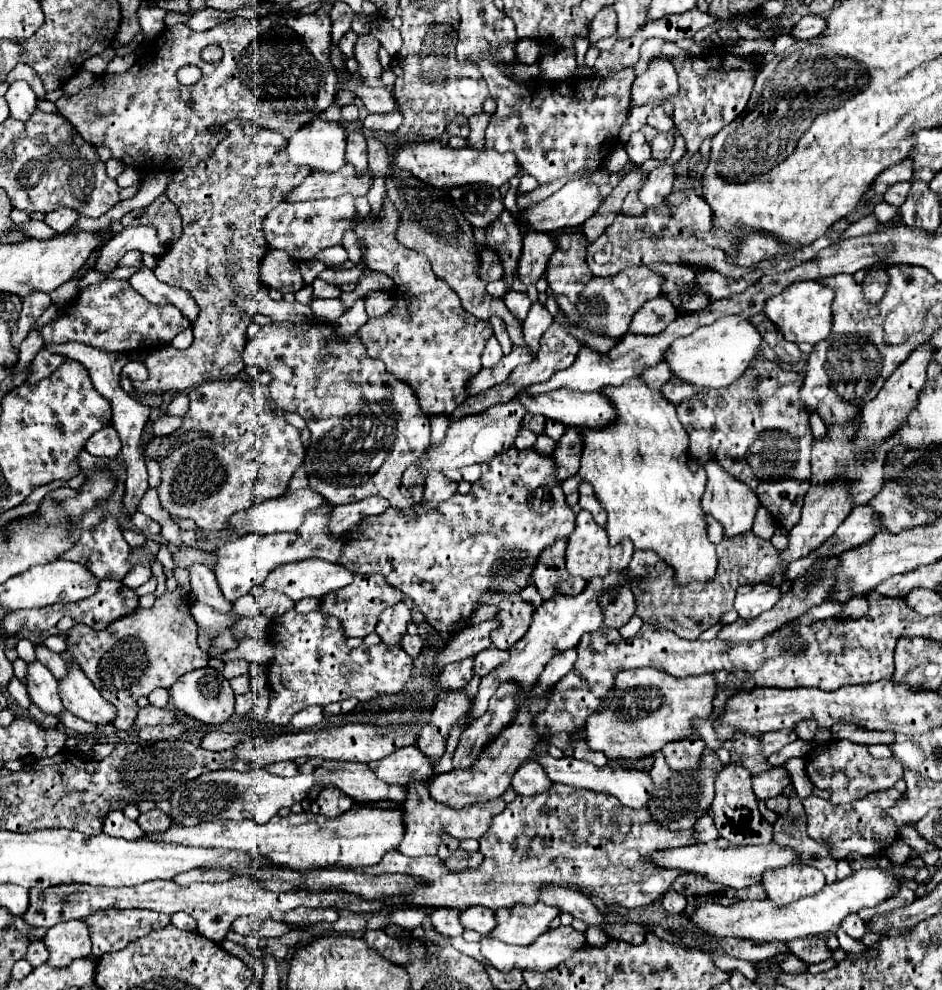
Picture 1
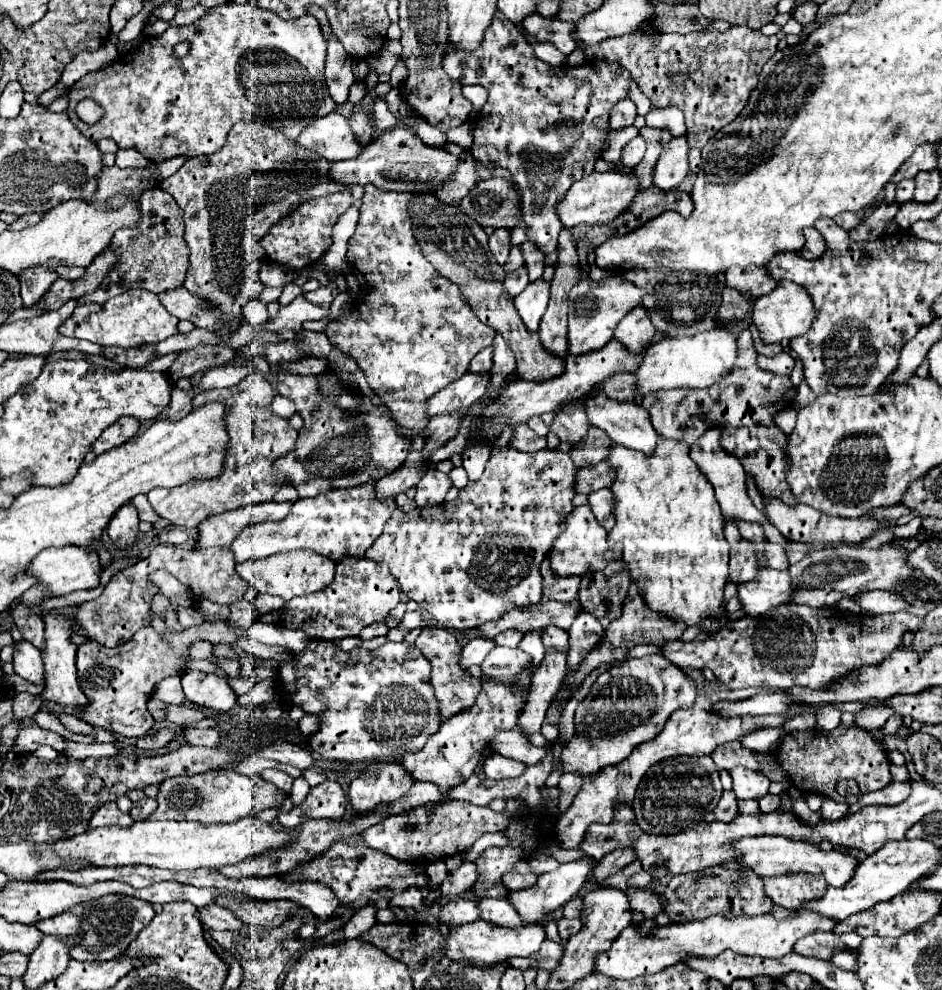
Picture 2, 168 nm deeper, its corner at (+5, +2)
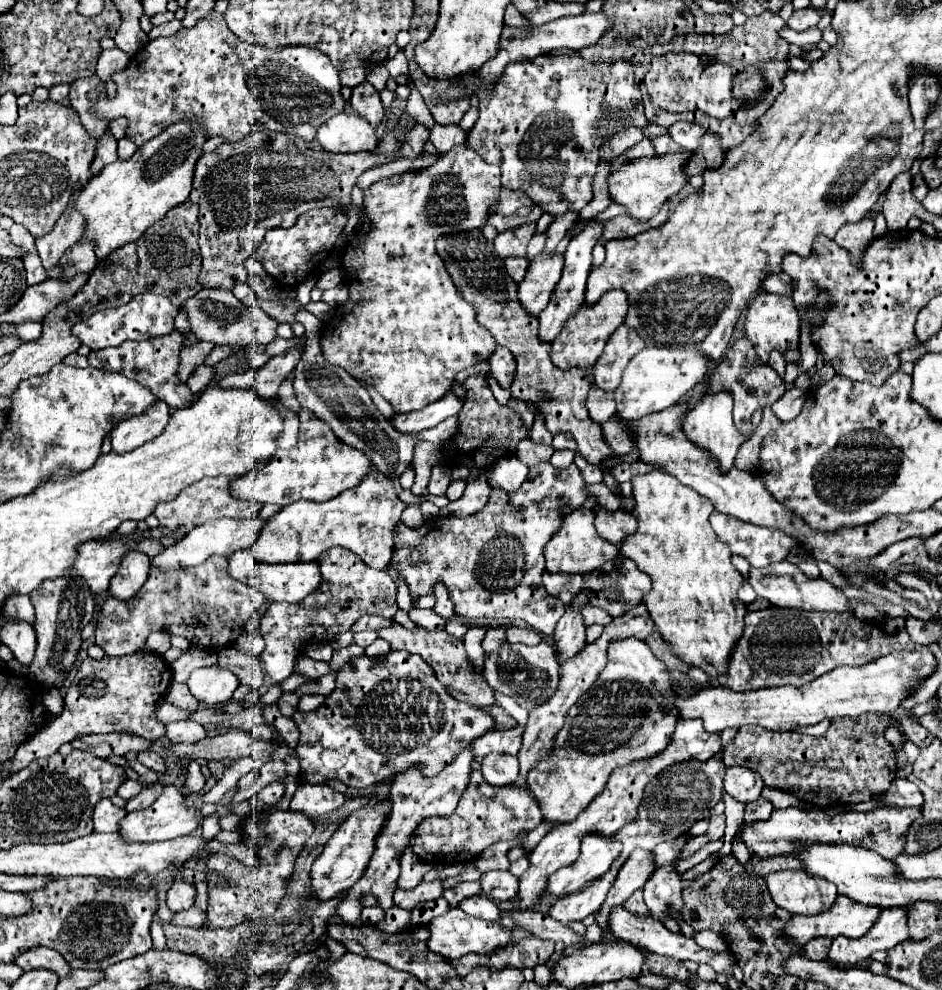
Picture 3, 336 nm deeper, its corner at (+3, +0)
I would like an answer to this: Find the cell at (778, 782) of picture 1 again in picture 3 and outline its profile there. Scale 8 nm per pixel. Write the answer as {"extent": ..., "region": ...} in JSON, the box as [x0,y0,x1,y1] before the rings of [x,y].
{"extent":[724,767,764,803],"region":[[[728,767],[724,775],[724,791],[742,803],[750,803],[760,797],[764,781],[758,773],[746,767]]]}

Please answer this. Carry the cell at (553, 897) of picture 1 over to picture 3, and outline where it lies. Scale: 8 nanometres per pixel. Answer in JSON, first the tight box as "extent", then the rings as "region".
{"extent":[480,871,518,901],"region":[[[488,871],[480,875],[482,893],[494,901],[510,901],[518,895],[518,877],[510,871]]]}

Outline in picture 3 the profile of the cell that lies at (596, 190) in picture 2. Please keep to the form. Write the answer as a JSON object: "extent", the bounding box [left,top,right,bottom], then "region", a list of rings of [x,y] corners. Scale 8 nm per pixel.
{"extent":[608,153,694,221],"region":[[[670,153],[660,157],[642,157],[620,165],[616,171],[608,175],[608,191],[612,201],[626,205],[630,209],[630,215],[634,215],[640,221],[652,219],[662,209],[662,205],[674,195],[678,195],[688,183],[684,167],[692,157],[694,153]]]}

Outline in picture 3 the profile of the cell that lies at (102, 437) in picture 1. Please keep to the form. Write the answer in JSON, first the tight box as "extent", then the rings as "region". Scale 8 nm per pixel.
{"extent":[112,401,170,453],"region":[[[154,401],[142,415],[134,415],[120,421],[112,431],[112,451],[128,453],[146,441],[158,437],[170,421],[170,407],[162,401]]]}

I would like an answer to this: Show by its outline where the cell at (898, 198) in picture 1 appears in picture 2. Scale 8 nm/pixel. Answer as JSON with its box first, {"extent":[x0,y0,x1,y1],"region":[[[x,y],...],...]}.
{"extent":[896,179,914,203],"region":[[[906,179],[906,181],[900,181],[896,185],[896,203],[904,203],[904,201],[910,201],[912,199],[912,193],[914,193],[914,179]]]}

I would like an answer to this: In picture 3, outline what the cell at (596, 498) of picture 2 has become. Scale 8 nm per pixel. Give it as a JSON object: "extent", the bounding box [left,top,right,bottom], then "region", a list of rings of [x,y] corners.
{"extent":[596,509,638,545],"region":[[[600,509],[596,513],[596,533],[612,545],[620,545],[622,539],[636,533],[636,529],[638,521],[626,511],[610,513],[606,509]]]}

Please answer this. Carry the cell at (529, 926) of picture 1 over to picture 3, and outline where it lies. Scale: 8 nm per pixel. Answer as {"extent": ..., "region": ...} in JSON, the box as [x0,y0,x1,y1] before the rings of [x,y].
{"extent":[548,833,622,895],"region":[[[588,833],[582,839],[582,849],[578,859],[550,877],[548,893],[570,895],[584,889],[590,881],[602,877],[620,853],[622,853],[620,841],[600,837],[598,833]]]}

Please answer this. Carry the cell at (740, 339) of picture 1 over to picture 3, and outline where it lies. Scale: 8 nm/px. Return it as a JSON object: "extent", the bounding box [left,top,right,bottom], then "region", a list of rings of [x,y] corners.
{"extent":[614,349,708,421],"region":[[[642,349],[628,363],[622,375],[622,383],[614,391],[616,417],[620,421],[638,421],[650,413],[658,413],[666,407],[680,403],[686,393],[696,387],[708,373],[708,359],[700,351],[690,349]]]}

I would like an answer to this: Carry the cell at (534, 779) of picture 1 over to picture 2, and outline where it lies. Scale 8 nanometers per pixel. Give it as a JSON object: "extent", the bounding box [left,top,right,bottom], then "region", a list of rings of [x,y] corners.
{"extent":[484,753,526,779],"region":[[[492,753],[484,759],[484,773],[488,779],[512,779],[520,777],[520,773],[526,771],[526,765],[520,761],[512,761],[508,757],[502,757],[500,753]]]}

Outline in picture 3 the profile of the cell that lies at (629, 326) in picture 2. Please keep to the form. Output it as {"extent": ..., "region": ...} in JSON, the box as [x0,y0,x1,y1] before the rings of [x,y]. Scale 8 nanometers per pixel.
{"extent":[592,327,644,391],"region":[[[618,327],[618,331],[614,331],[614,335],[608,339],[602,355],[592,367],[594,383],[602,391],[614,391],[622,379],[624,367],[638,351],[642,351],[642,347],[644,343],[632,327]]]}

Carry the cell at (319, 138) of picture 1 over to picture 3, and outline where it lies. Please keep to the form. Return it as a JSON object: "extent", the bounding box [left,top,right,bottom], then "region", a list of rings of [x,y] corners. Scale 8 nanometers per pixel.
{"extent":[316,113,378,153],"region":[[[356,113],[334,115],[318,129],[316,139],[330,153],[372,151],[378,143],[374,127]]]}

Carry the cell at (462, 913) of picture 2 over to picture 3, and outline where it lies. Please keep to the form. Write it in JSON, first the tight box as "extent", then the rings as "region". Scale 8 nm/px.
{"extent":[460,895,500,921],"region":[[[474,895],[474,897],[468,897],[460,903],[460,909],[472,917],[478,917],[478,919],[484,919],[484,921],[498,921],[500,919],[500,909],[498,905],[484,897],[484,895]]]}

